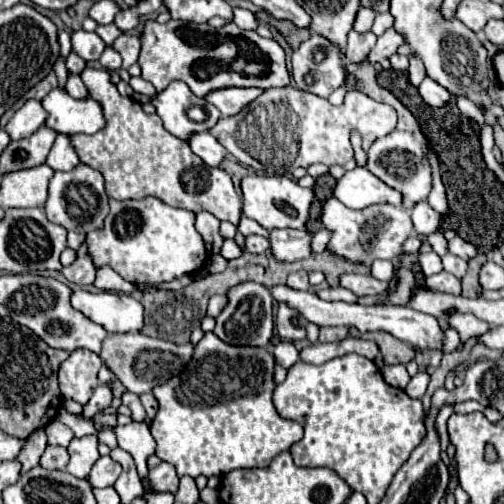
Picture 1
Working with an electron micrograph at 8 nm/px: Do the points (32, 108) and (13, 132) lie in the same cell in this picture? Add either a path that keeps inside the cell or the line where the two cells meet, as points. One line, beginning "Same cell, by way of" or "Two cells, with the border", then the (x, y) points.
Same cell, by way of (22, 119)

